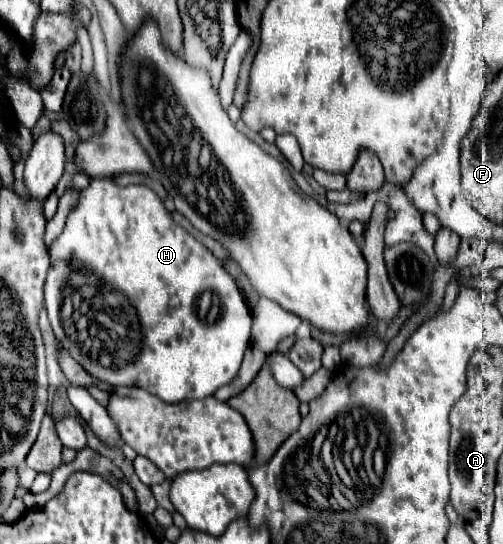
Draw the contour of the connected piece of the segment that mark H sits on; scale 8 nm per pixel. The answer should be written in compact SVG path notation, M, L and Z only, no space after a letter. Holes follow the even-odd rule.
M92 179L90 187L82 189L80 203L68 215L62 235L50 245L50 269L44 283L44 301L56 339L92 377L112 387L142 387L168 403L202 399L230 383L236 377L242 355L250 345L252 317L236 281L200 241L172 221L160 197L146 185L120 187L112 179ZM74 263L76 269L94 271L110 289L100 285L100 281L92 289L78 289L80 295L84 295L82 291L88 291L88 297L82 299L82 309L72 319L64 319L62 325L62 289L68 285ZM96 321L104 323L104 329L88 329Z

